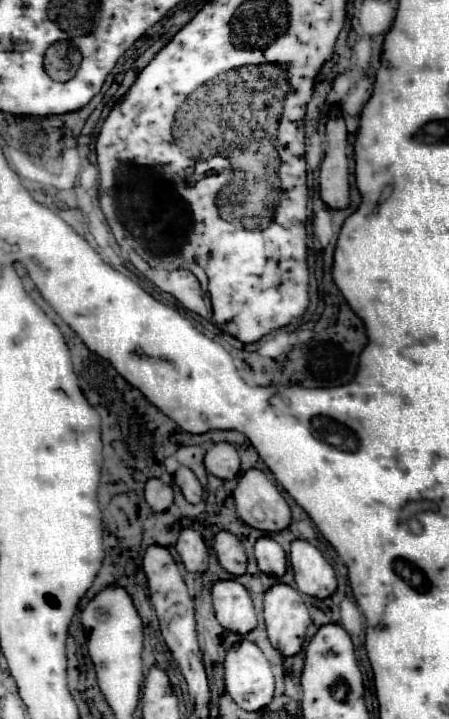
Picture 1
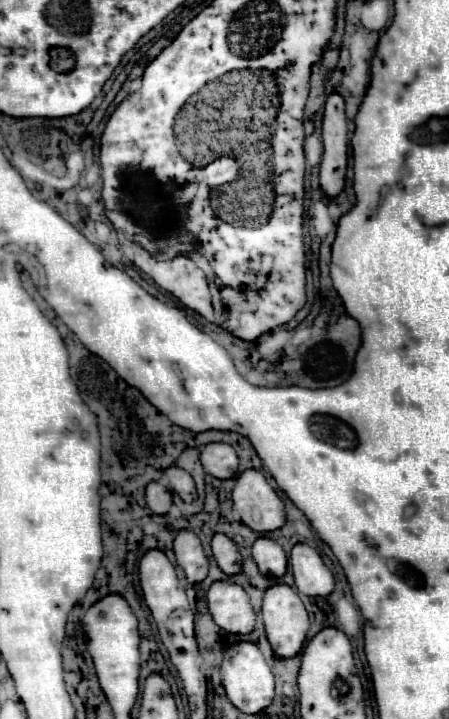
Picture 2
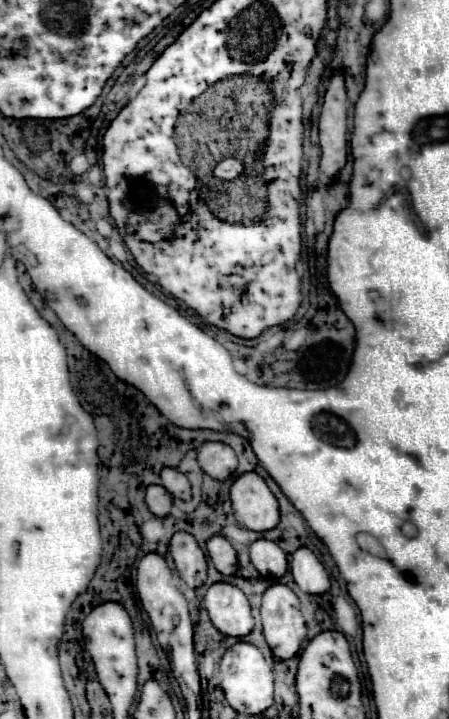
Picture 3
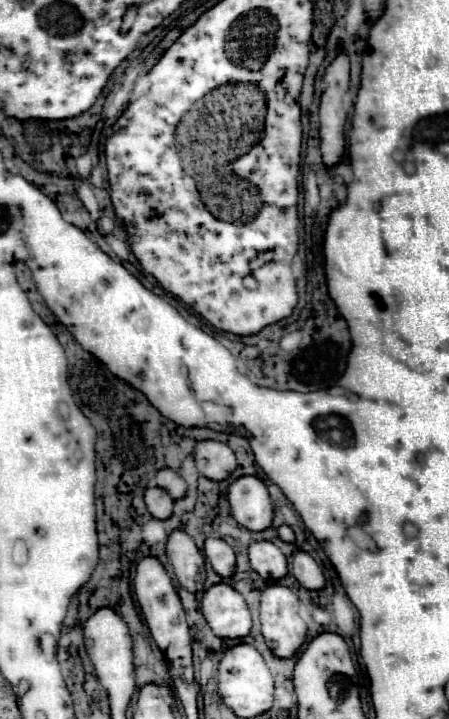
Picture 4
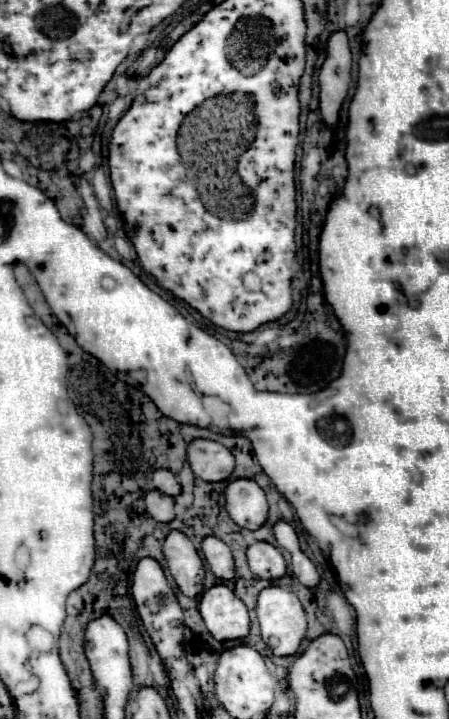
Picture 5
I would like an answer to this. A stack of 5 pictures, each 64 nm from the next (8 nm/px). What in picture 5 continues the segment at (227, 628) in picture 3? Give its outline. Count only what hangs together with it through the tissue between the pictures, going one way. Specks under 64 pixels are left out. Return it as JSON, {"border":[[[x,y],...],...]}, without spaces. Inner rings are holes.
{"border":[[[216,584],[204,592],[200,600],[200,614],[216,640],[236,640],[250,632],[248,608],[224,584]]]}

